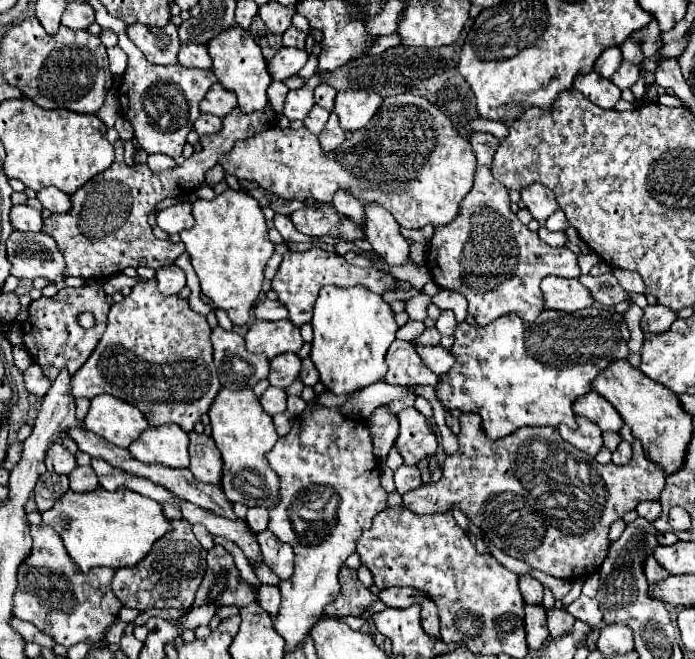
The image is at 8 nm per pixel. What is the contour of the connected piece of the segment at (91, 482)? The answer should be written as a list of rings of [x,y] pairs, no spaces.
[[[88,465],[88,467],[76,467],[70,475],[70,489],[76,491],[76,493],[82,493],[82,491],[92,491],[98,487],[98,477],[94,475],[94,469]]]

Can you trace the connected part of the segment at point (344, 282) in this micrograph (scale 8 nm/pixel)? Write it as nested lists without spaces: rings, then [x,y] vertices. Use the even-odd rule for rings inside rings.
[[[316,247],[310,251],[304,251],[304,253],[286,253],[278,267],[278,273],[272,279],[272,289],[278,293],[278,301],[282,301],[288,307],[290,321],[296,327],[300,327],[312,319],[312,307],[318,297],[318,291],[324,285],[332,285],[332,283],[340,285],[340,287],[364,285],[364,287],[370,287],[374,293],[384,293],[384,291],[396,289],[392,275],[388,275],[376,267],[368,267],[368,269],[354,267],[344,257],[332,255],[332,253],[316,249]]]

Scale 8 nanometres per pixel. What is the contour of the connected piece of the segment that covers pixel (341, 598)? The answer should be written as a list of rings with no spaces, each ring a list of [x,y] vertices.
[[[342,567],[340,569],[340,593],[336,597],[334,603],[330,603],[324,611],[332,617],[344,617],[344,615],[354,615],[360,617],[364,611],[368,611],[372,607],[372,603],[378,599],[376,595],[370,593],[370,589],[366,589],[356,575],[356,569],[350,567]]]

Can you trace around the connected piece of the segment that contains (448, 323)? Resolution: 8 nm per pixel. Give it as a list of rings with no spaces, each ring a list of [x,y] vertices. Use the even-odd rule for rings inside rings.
[[[448,309],[448,311],[442,311],[442,315],[436,319],[436,329],[442,333],[442,335],[454,335],[454,329],[456,329],[456,317],[454,313]]]

